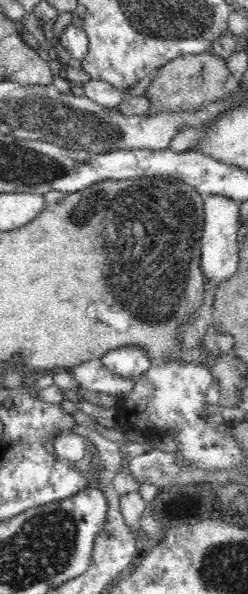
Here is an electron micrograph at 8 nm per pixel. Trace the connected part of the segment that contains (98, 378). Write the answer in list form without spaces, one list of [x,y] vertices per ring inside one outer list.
[[[101,359],[86,360],[84,363],[76,364],[69,368],[70,374],[75,378],[83,390],[105,392],[114,396],[120,396],[132,391],[133,385],[139,376],[121,378],[109,372],[102,364]]]

